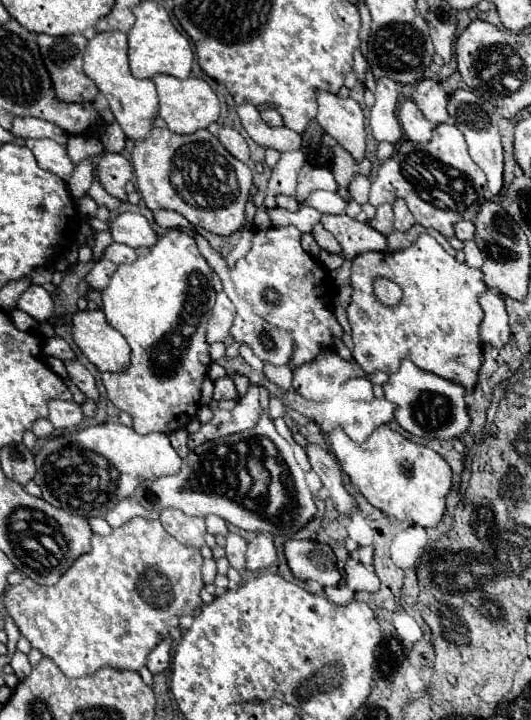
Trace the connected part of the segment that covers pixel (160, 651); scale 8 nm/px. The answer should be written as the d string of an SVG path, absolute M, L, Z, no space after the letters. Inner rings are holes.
M166 635L164 641L160 641L160 645L148 655L148 669L156 675L160 671L164 671L168 667L168 661L170 661L170 647L172 647L172 637Z

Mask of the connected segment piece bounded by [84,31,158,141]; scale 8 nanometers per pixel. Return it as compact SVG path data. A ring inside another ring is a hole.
M98 33L88 41L84 51L84 71L96 83L96 87L104 93L110 103L110 109L120 123L122 131L128 139L140 141L146 139L152 131L152 123L158 115L158 95L152 79L134 79L128 67L128 43L126 33Z

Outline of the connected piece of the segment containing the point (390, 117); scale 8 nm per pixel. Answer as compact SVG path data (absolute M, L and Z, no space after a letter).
M380 79L374 97L376 103L370 111L370 131L376 141L388 141L396 145L402 139L402 129L396 119L398 83L392 79Z

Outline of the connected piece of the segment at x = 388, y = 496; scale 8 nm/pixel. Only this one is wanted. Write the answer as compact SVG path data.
M388 425L378 427L362 445L354 443L338 427L330 433L330 445L354 487L388 517L410 517L422 527L436 527L440 523L446 511L446 495L452 487L452 469L436 451L404 439Z

